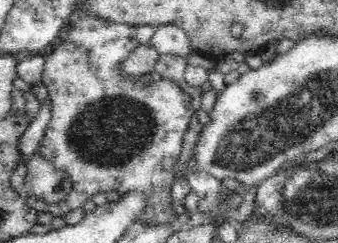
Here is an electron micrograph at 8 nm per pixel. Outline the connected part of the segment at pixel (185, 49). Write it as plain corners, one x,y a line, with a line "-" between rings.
171,24
156,28
150,45
161,55
168,54
186,59
189,55
196,53
191,47
191,42
186,33
180,27

